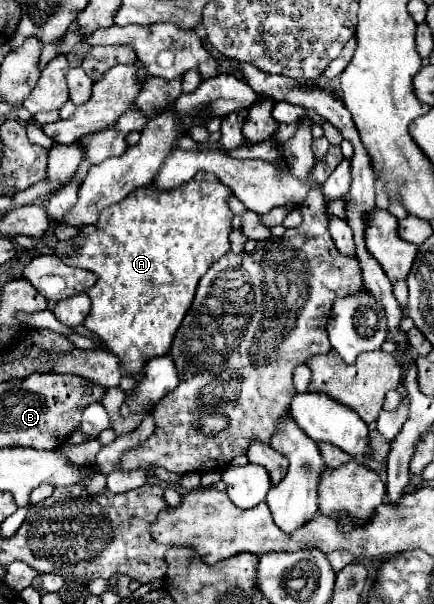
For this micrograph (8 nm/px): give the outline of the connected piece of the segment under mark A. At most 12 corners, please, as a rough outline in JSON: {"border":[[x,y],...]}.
{"border":[[216,175],[140,187],[58,243],[130,375],[230,251]]}

